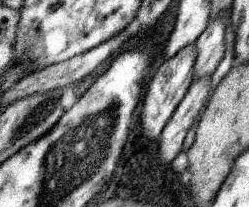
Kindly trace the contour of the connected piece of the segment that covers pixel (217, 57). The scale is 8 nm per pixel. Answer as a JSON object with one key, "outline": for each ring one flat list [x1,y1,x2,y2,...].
{"outline":[[214,19,207,24,205,31,195,41,195,67,193,67,193,80,211,77,225,53,225,19]]}

